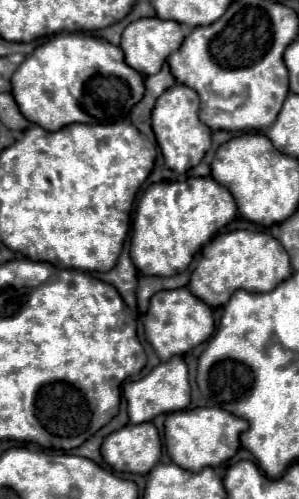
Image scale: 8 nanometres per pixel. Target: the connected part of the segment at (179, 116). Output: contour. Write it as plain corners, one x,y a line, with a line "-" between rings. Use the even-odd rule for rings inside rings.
175,84
167,88
155,102
151,116
153,132
163,152
165,164
175,172
187,172
189,168
197,166
205,156
205,152
211,148
211,130
199,120
197,112
199,112
199,94
185,84

